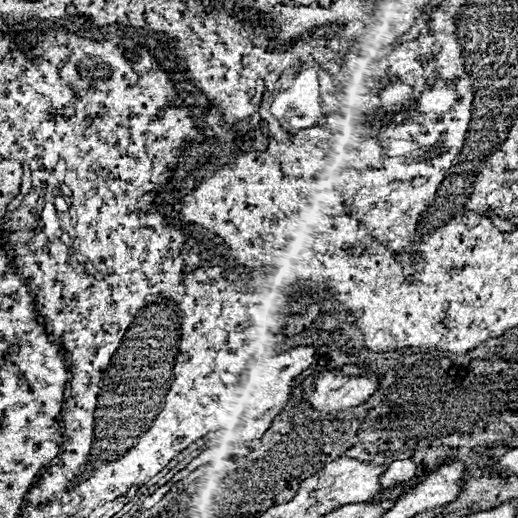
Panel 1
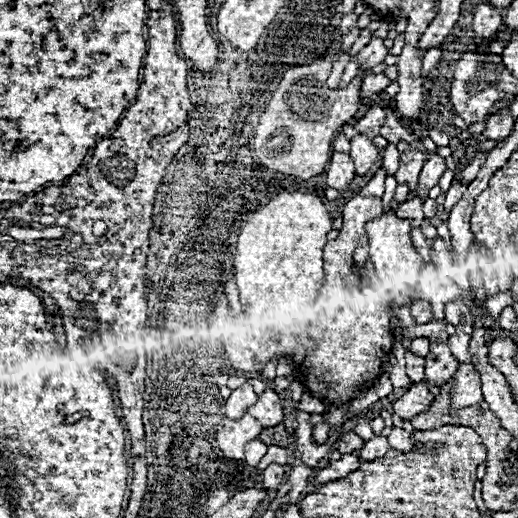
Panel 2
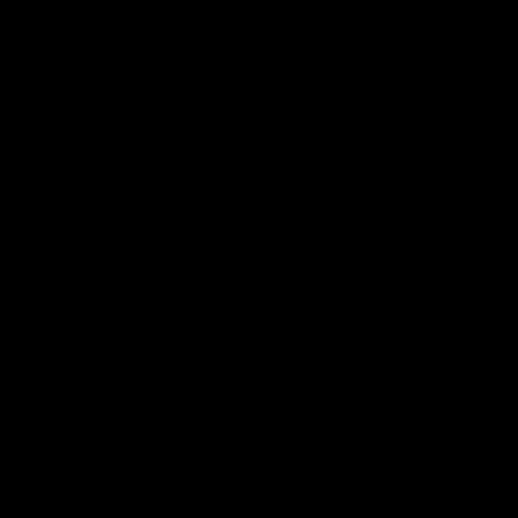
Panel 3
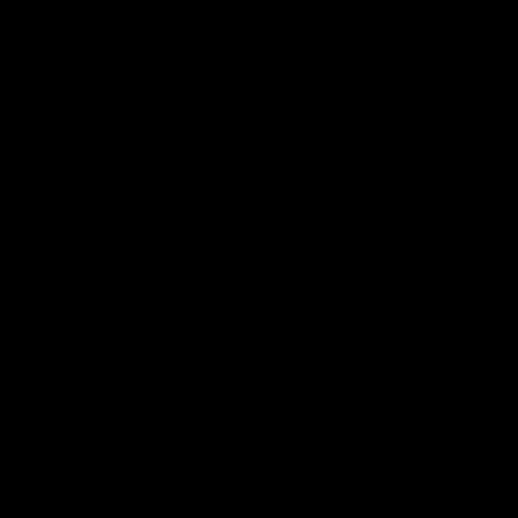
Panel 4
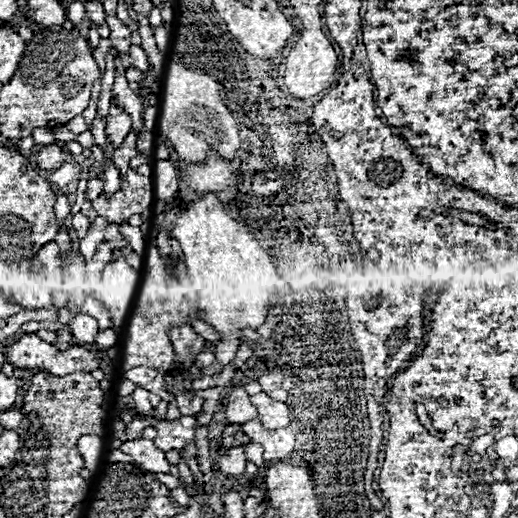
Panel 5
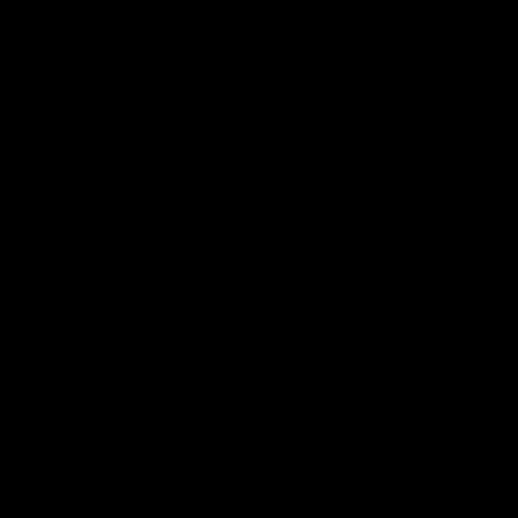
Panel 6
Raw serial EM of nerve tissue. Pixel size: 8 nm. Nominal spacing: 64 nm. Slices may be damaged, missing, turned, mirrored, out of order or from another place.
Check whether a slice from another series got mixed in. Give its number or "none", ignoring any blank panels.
1

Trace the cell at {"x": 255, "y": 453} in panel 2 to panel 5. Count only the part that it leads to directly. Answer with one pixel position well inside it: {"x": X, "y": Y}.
{"x": 254, "y": 453}

